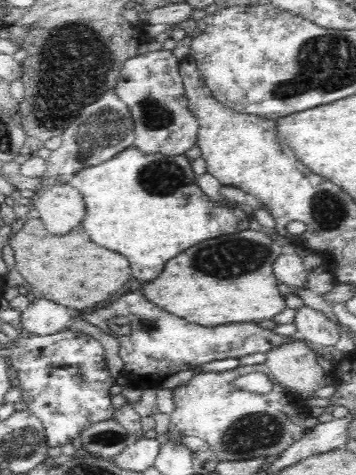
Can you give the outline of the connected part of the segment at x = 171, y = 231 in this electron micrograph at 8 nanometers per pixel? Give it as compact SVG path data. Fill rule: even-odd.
M134 145L110 162L84 169L76 176L72 176L69 185L78 190L86 203L87 217L83 230L89 239L99 247L126 257L132 265L131 277L144 284L160 277L166 263L176 255L180 255L182 251L190 249L192 245L245 231L249 229L252 220L248 212L238 207L228 209L210 201L196 184L196 175L193 173L189 158L165 157L162 154L146 156Z

